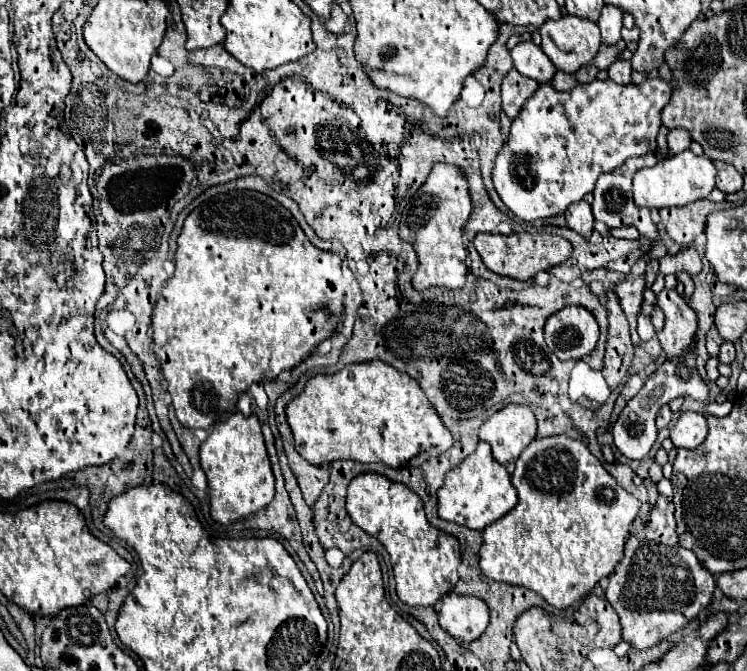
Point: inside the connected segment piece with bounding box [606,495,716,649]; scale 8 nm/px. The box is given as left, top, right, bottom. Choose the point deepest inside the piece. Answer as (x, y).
(658, 588)

